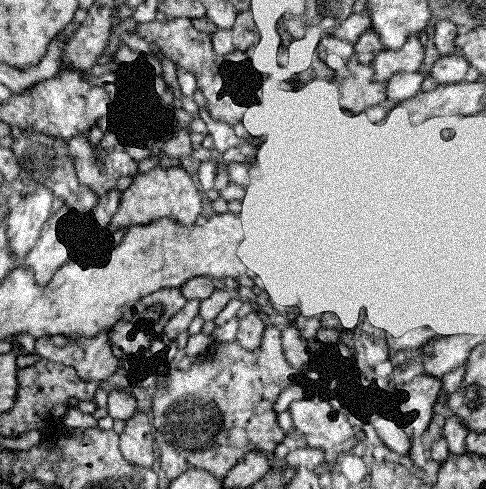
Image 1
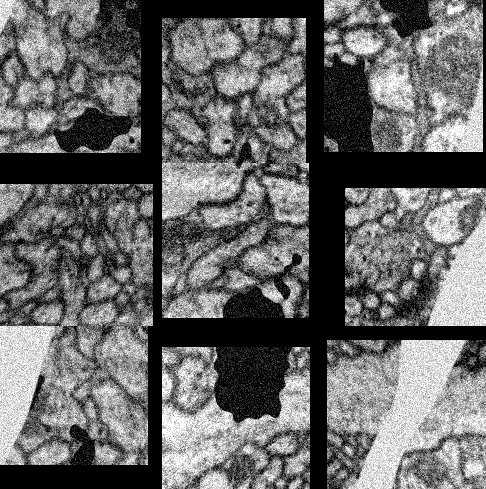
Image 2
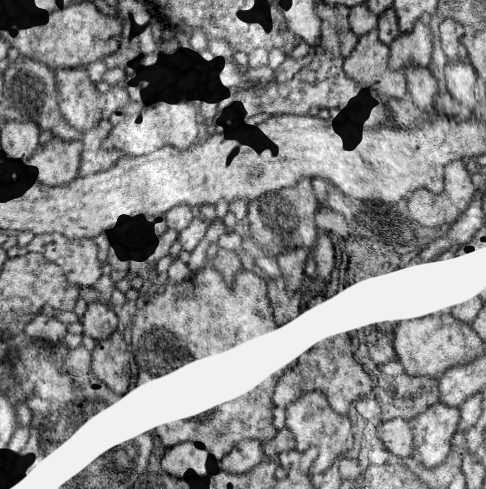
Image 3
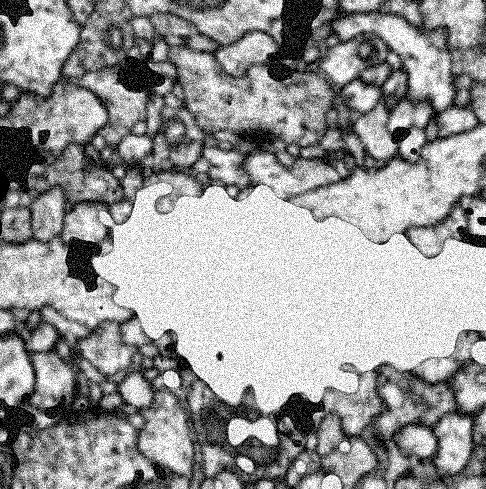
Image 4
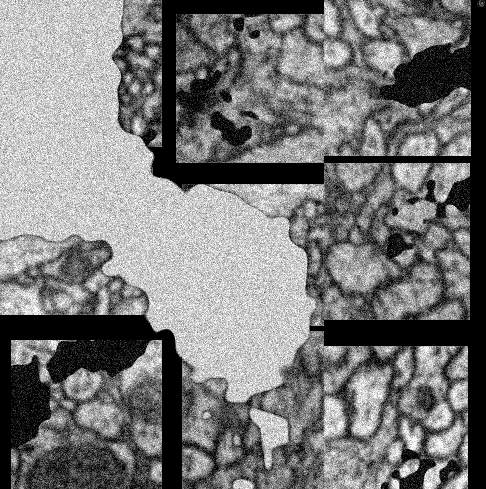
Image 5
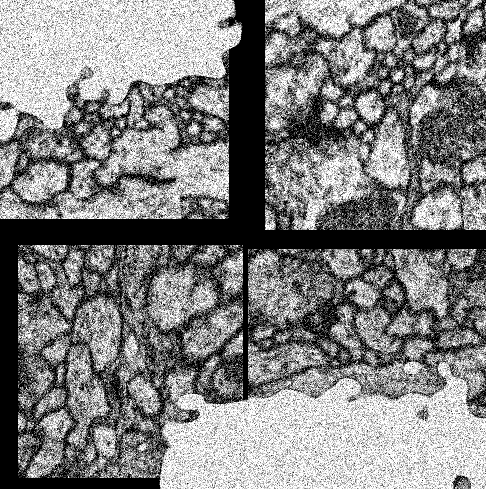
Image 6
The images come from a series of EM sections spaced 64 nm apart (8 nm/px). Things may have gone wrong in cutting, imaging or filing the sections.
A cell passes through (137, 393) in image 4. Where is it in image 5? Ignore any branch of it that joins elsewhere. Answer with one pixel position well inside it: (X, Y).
(82, 383)

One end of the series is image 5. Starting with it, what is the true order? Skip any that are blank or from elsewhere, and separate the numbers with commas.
5, 3, 1, 2, 6, 4

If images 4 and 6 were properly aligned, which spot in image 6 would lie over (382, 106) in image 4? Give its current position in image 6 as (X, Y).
(381, 312)

